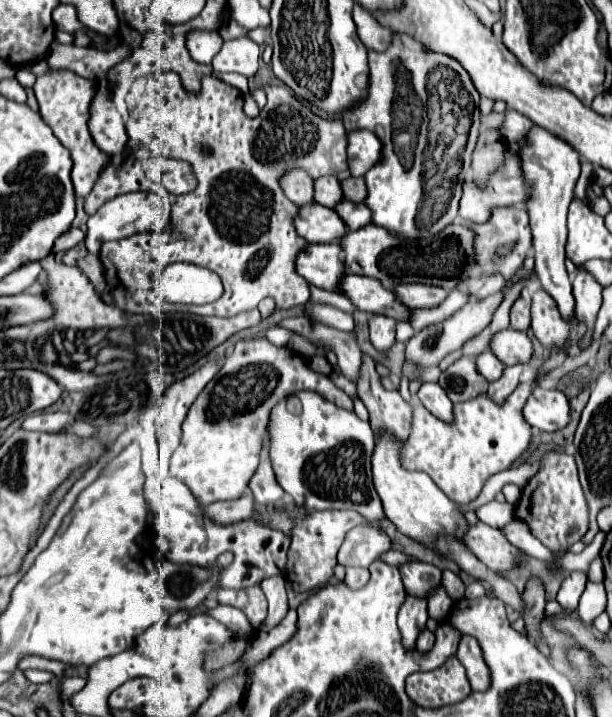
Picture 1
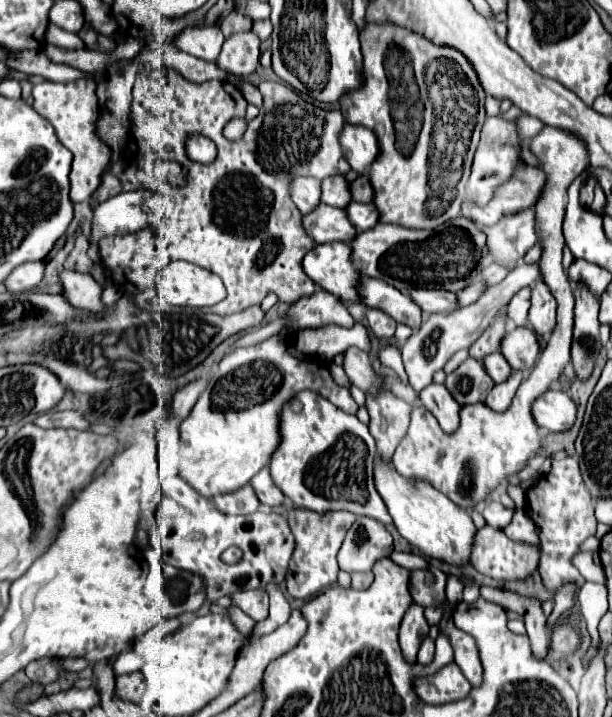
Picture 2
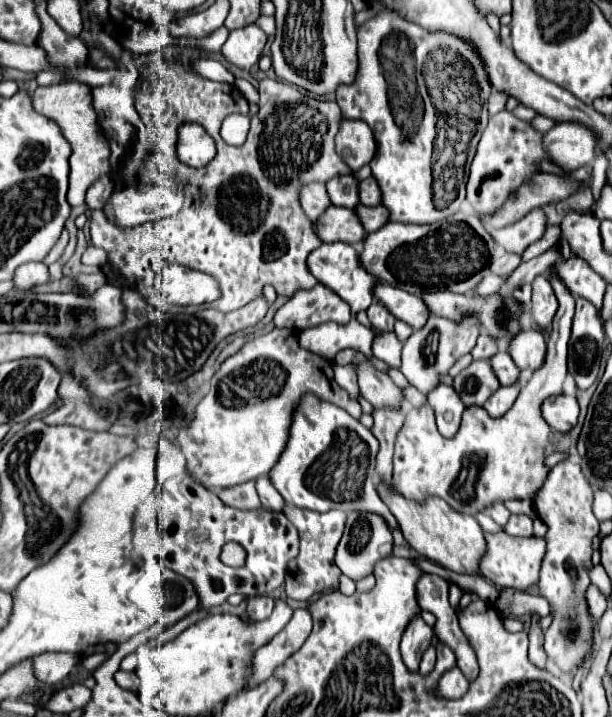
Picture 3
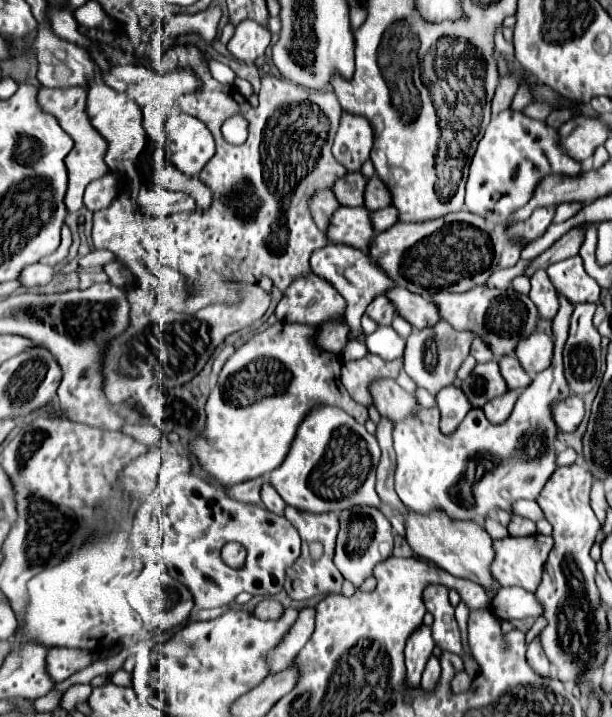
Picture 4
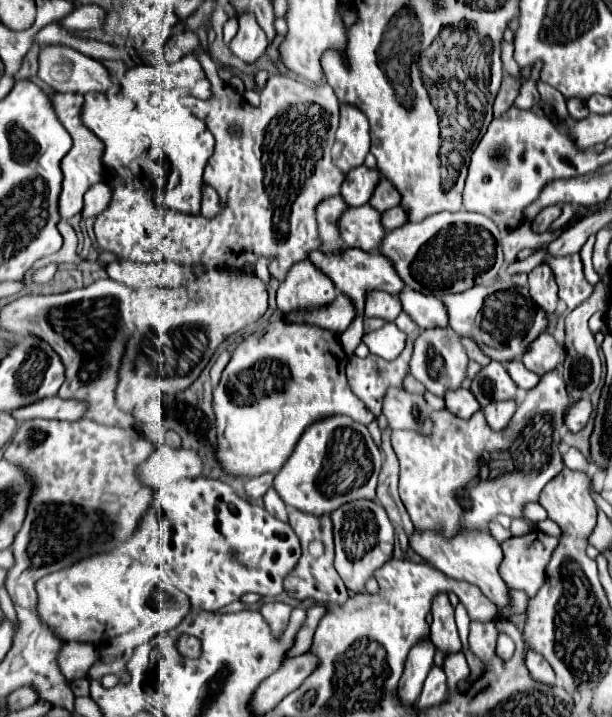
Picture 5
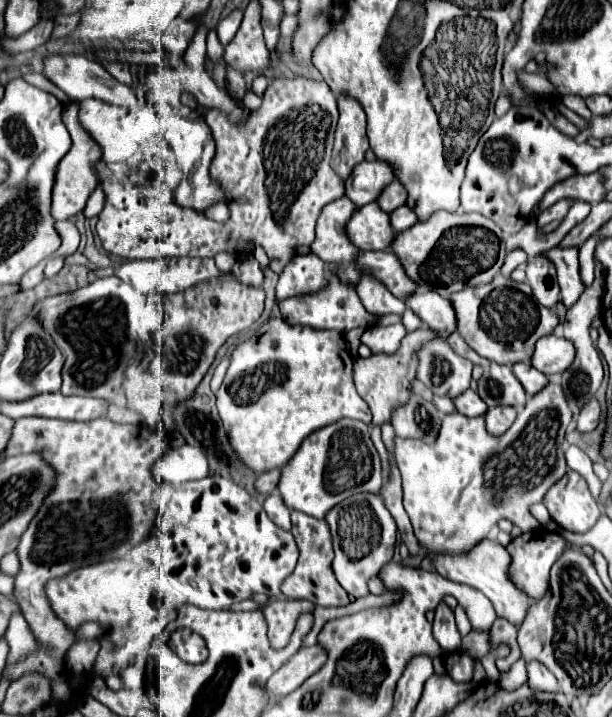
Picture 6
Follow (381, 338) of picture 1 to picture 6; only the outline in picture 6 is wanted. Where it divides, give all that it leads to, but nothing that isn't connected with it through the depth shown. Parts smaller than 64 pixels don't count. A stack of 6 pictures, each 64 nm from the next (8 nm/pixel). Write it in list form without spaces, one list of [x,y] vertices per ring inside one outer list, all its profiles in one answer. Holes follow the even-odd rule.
[[[362,270],[360,274],[360,284],[356,284],[356,292],[364,308],[372,314],[402,314],[406,310],[404,300],[396,300],[396,296],[392,296],[388,288],[384,288],[384,284],[372,280],[372,274],[368,274],[366,270]]]

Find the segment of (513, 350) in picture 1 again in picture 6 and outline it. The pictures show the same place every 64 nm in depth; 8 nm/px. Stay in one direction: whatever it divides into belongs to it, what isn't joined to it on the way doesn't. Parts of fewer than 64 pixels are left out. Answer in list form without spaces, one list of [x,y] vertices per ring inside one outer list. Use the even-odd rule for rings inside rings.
[[[544,336],[536,342],[536,352],[532,356],[532,366],[544,372],[546,376],[560,374],[572,366],[576,358],[576,348],[572,342],[558,336]]]

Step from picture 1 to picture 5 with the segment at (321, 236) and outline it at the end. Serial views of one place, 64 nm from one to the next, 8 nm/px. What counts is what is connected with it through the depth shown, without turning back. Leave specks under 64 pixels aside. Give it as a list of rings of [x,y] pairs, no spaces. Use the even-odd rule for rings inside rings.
[[[370,204],[348,208],[340,218],[340,236],[350,248],[360,248],[366,252],[380,250],[380,240],[386,236],[380,224],[380,212],[376,212]]]

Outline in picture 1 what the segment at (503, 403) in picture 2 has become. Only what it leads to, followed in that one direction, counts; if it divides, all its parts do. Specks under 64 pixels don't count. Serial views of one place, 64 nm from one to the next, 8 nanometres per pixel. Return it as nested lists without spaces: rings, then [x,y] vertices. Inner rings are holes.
[[[516,364],[516,366],[508,366],[502,374],[500,380],[492,382],[490,388],[488,388],[488,396],[496,402],[496,404],[502,404],[518,386],[520,382],[520,374],[522,374],[522,364]]]

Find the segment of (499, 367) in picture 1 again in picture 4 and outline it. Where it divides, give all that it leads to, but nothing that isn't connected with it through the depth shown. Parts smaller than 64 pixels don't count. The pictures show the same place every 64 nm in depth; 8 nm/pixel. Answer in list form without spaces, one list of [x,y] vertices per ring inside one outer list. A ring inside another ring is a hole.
[[[502,356],[498,360],[498,364],[500,364],[500,372],[502,372],[504,380],[508,382],[508,386],[512,390],[526,388],[532,382],[532,378],[520,368],[520,362],[516,360],[516,356]]]

